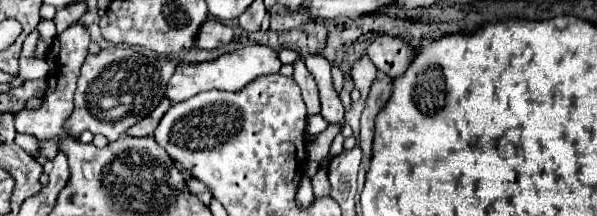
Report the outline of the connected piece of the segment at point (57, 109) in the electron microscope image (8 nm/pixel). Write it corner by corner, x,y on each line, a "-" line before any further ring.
80,23
68,27
64,33
60,33
54,39
54,43
52,43
52,47
50,47
50,51
46,55
46,61
50,63
52,71
48,71
48,89
46,89
44,105
40,109
36,109
36,111
22,109
20,113
16,113
16,131
18,133
26,133
26,135
32,135
36,139
50,139
50,137
62,135
62,131
64,131
62,125
70,117
70,113
74,109
72,97
74,97
76,79
80,75
82,61
88,55
88,45
90,45
88,29
82,27

